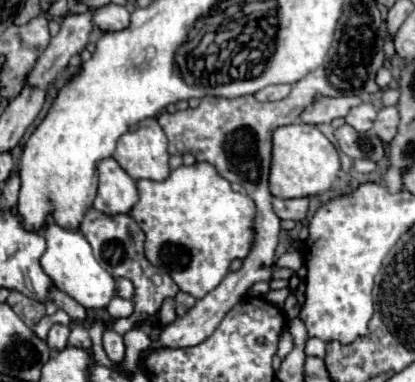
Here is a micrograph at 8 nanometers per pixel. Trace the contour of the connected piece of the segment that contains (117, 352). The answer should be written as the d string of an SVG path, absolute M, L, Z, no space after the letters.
M106 329L106 331L104 331L104 351L106 351L106 355L108 355L114 363L120 363L120 361L124 359L122 335L118 335L116 331Z

